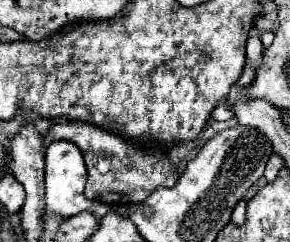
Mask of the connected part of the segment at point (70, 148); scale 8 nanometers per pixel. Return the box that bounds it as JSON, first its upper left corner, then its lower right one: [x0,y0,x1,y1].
[45,140,129,218]

